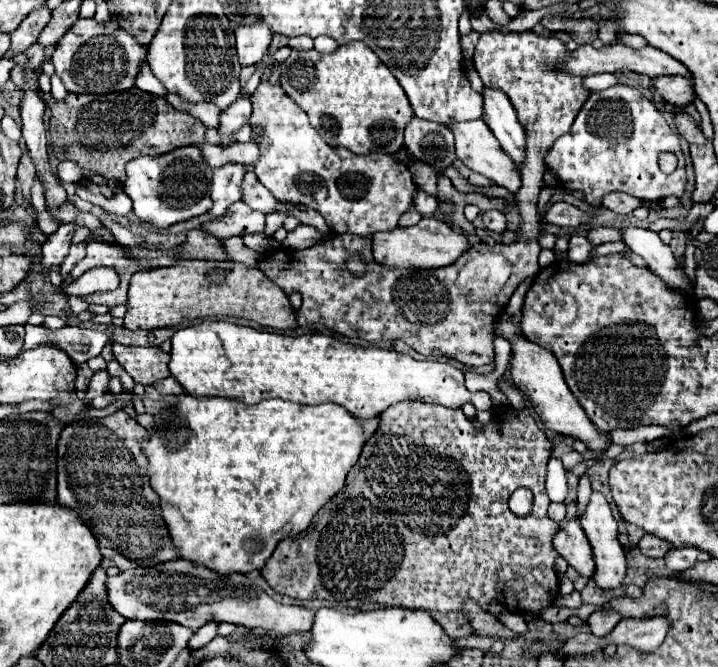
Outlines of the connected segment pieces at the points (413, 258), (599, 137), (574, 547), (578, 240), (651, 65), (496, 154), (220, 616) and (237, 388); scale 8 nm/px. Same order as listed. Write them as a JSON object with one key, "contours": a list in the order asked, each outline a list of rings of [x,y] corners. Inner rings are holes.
{"contours":[[[[421,218],[419,224],[409,228],[395,228],[389,232],[375,232],[373,260],[385,268],[441,268],[453,264],[467,248],[467,238],[437,218]]],[[[621,84],[589,94],[571,130],[547,152],[545,164],[563,188],[583,192],[583,200],[593,208],[599,208],[603,196],[609,192],[625,192],[641,200],[663,200],[667,196],[681,198],[687,186],[679,134],[671,130],[651,100],[637,88]],[[661,152],[673,152],[677,156],[679,164],[673,174],[659,170],[657,158]]],[[[569,520],[563,530],[557,532],[553,538],[553,546],[563,556],[569,566],[573,566],[579,574],[591,578],[595,572],[595,560],[591,554],[591,546],[587,542],[587,536],[577,520]]],[[[573,236],[571,240],[569,240],[569,260],[571,262],[577,262],[577,264],[581,264],[581,262],[585,262],[585,260],[589,260],[589,254],[591,254],[591,250],[593,250],[593,244],[589,244],[589,240],[585,240],[583,236]]],[[[585,44],[585,46],[579,46],[577,50],[571,52],[569,58],[561,60],[557,66],[557,70],[561,72],[567,72],[567,74],[573,74],[573,76],[591,76],[591,74],[601,74],[601,72],[621,72],[621,70],[631,70],[631,72],[637,72],[637,74],[647,74],[649,78],[657,78],[657,76],[685,76],[691,80],[689,76],[689,70],[675,58],[671,58],[669,54],[653,48],[653,46],[647,46],[643,50],[633,50],[633,48],[627,48],[627,46],[605,46],[601,50],[595,50],[591,44]]],[[[473,120],[473,122],[461,122],[461,124],[451,124],[449,130],[455,134],[455,148],[457,148],[457,158],[471,168],[473,172],[487,176],[493,180],[497,186],[507,188],[509,192],[517,192],[521,188],[521,174],[517,172],[515,162],[503,152],[499,140],[493,136],[489,126],[483,120]]],[[[187,560],[155,564],[151,568],[135,568],[107,578],[107,600],[125,620],[167,620],[199,630],[205,622],[233,622],[245,628],[259,628],[277,636],[309,632],[315,612],[301,606],[285,606],[267,596],[255,582],[243,574],[217,576],[203,566],[193,566]]],[[[211,322],[193,324],[181,328],[171,338],[171,362],[169,370],[175,380],[191,396],[203,398],[231,398],[247,406],[253,406],[265,398],[281,398],[297,404],[321,404],[335,402],[349,410],[355,418],[367,420],[385,412],[391,404],[401,400],[421,400],[431,404],[441,404],[449,408],[461,408],[465,402],[471,402],[477,410],[489,410],[491,400],[487,392],[469,392],[465,388],[463,372],[449,362],[439,360],[413,360],[407,354],[379,346],[355,346],[345,344],[333,336],[325,334],[305,334],[305,336],[285,336],[259,332],[249,326],[235,326],[229,322]]]]}

